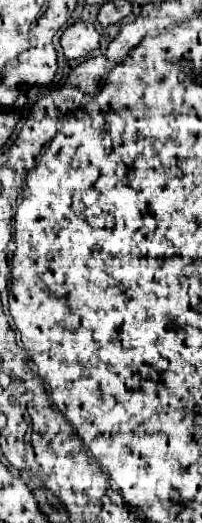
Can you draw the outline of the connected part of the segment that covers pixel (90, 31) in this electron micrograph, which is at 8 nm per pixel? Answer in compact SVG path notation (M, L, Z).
M79 21L67 27L61 35L61 47L67 59L81 59L101 47L101 35L91 23Z

